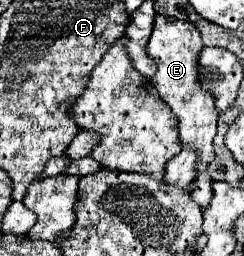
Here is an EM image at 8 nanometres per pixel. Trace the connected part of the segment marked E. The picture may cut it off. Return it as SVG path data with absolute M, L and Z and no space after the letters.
M156 16L154 30L150 36L150 42L146 46L148 56L156 62L156 74L152 78L154 88L158 90L160 98L170 106L170 110L178 118L178 132L180 132L180 144L184 148L192 148L198 154L196 162L196 180L192 182L190 196L192 200L204 208L208 208L212 200L212 178L208 176L206 168L212 162L212 138L216 136L216 110L214 110L214 96L200 88L198 82L198 52L204 48L202 36L198 28L192 22L168 18L168 16Z

